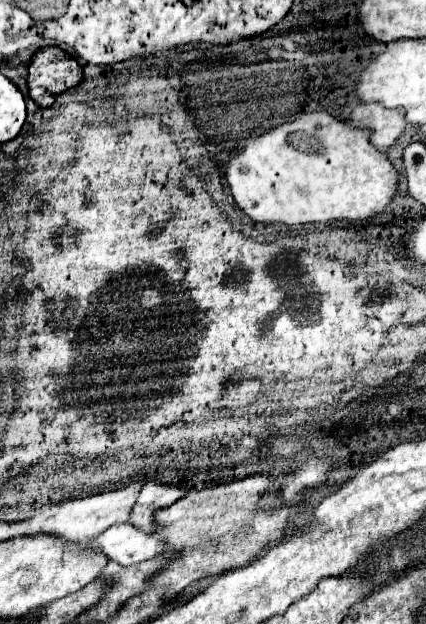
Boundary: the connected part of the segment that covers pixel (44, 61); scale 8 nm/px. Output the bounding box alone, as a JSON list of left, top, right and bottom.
[28,46,82,108]

